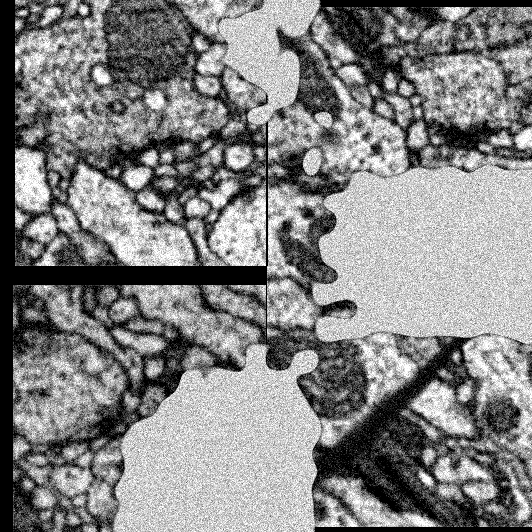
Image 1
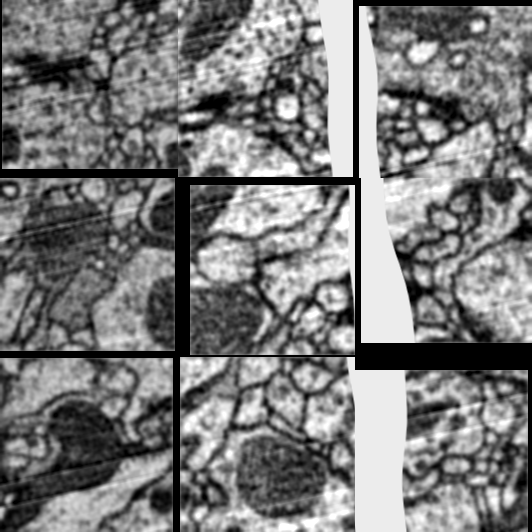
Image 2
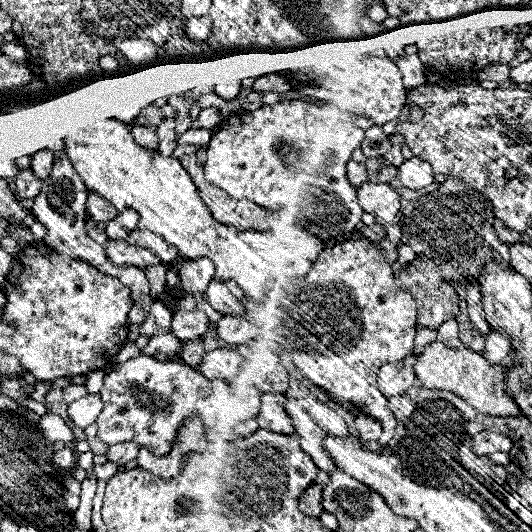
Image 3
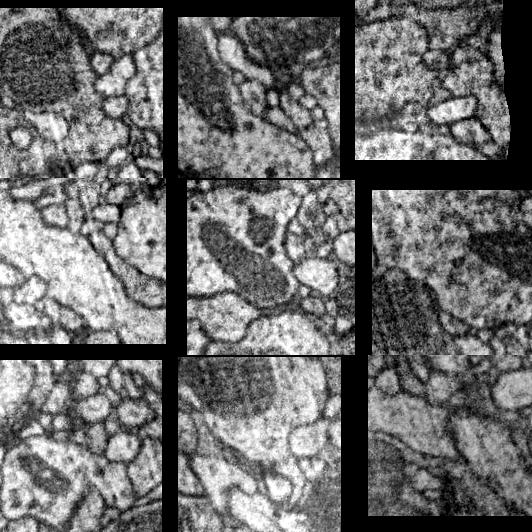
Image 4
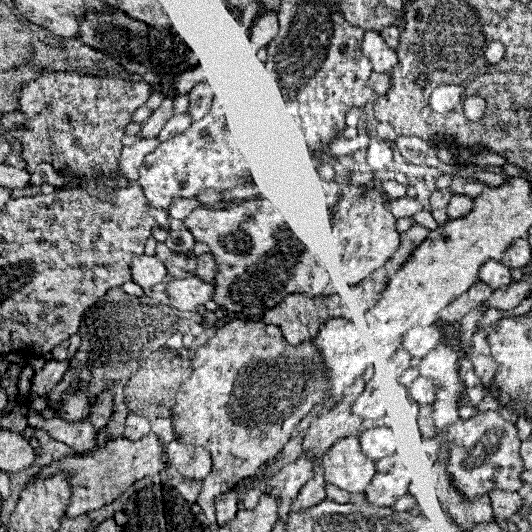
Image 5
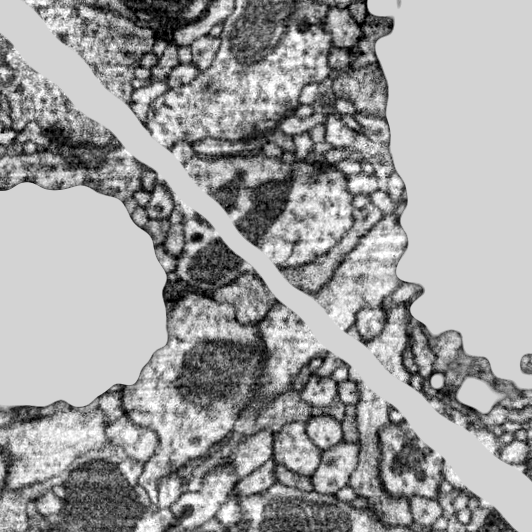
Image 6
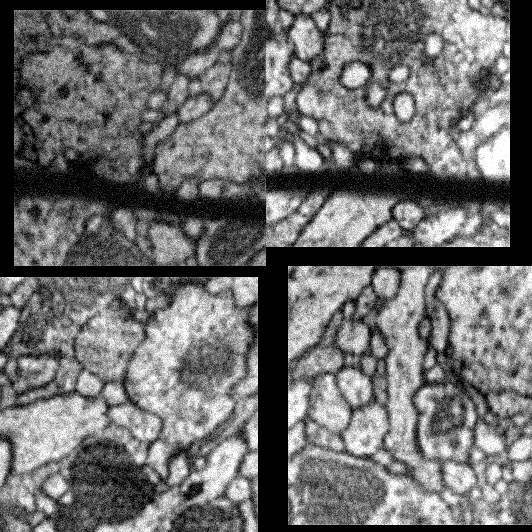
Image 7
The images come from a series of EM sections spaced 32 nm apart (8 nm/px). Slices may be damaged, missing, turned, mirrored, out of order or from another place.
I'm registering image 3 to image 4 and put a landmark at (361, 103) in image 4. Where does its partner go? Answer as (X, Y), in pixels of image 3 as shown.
(442, 63)

